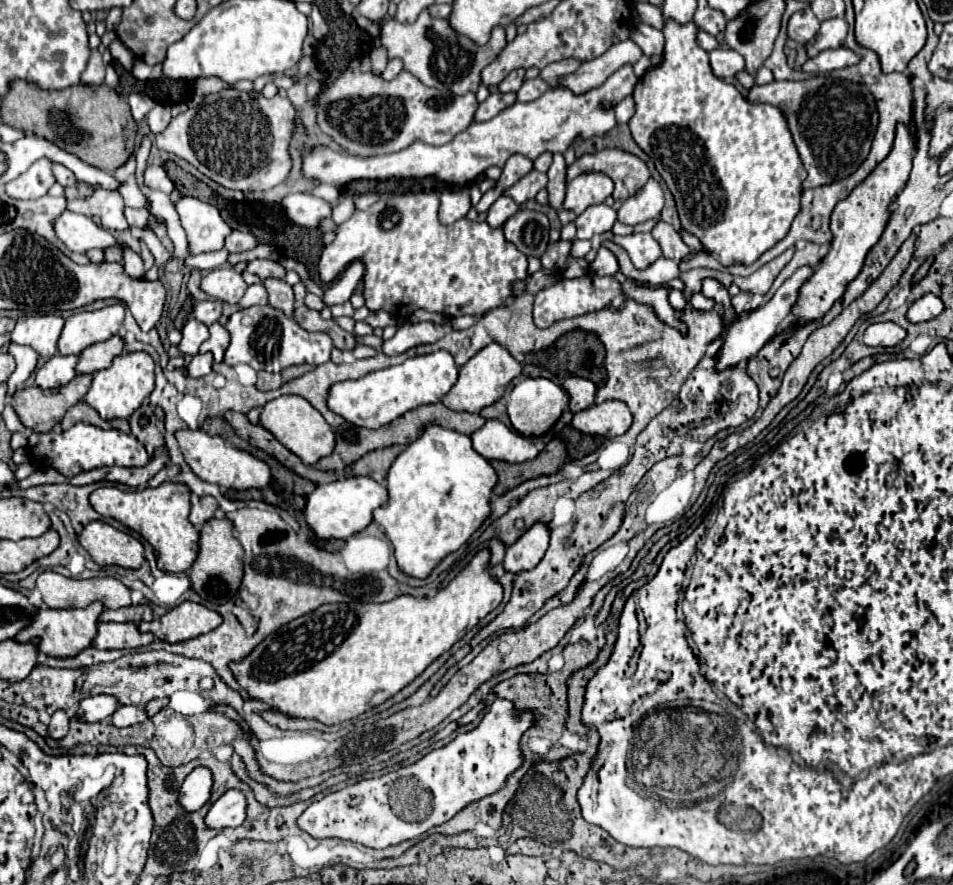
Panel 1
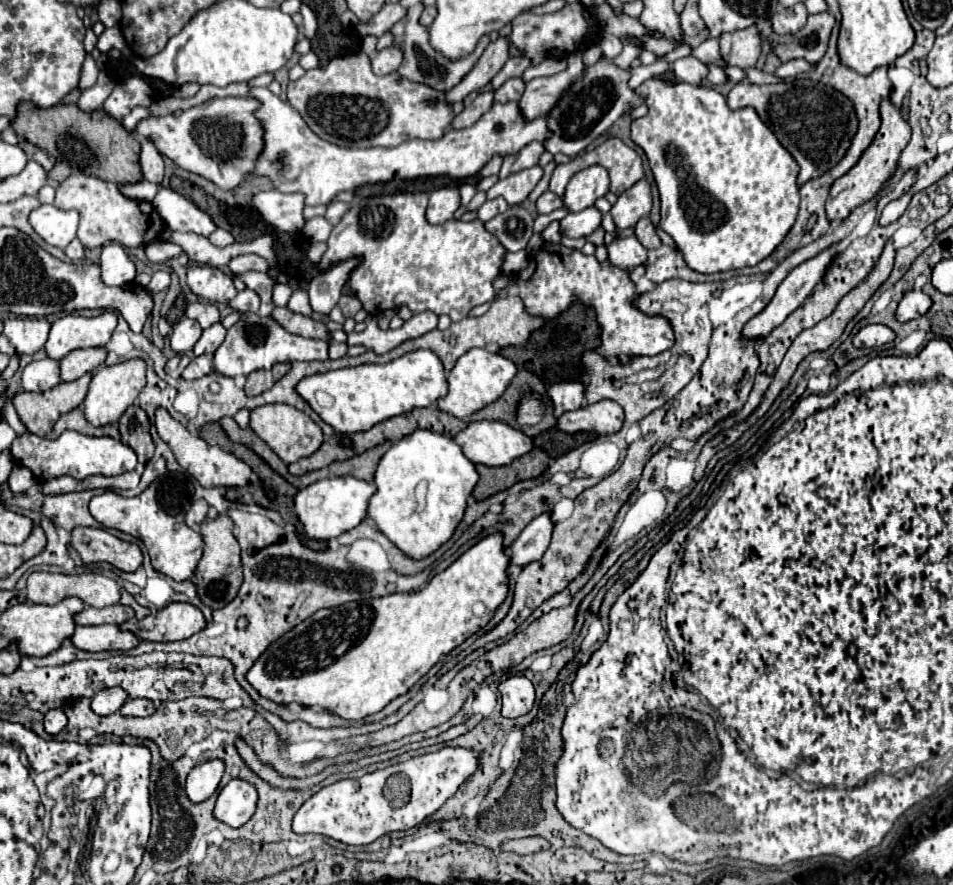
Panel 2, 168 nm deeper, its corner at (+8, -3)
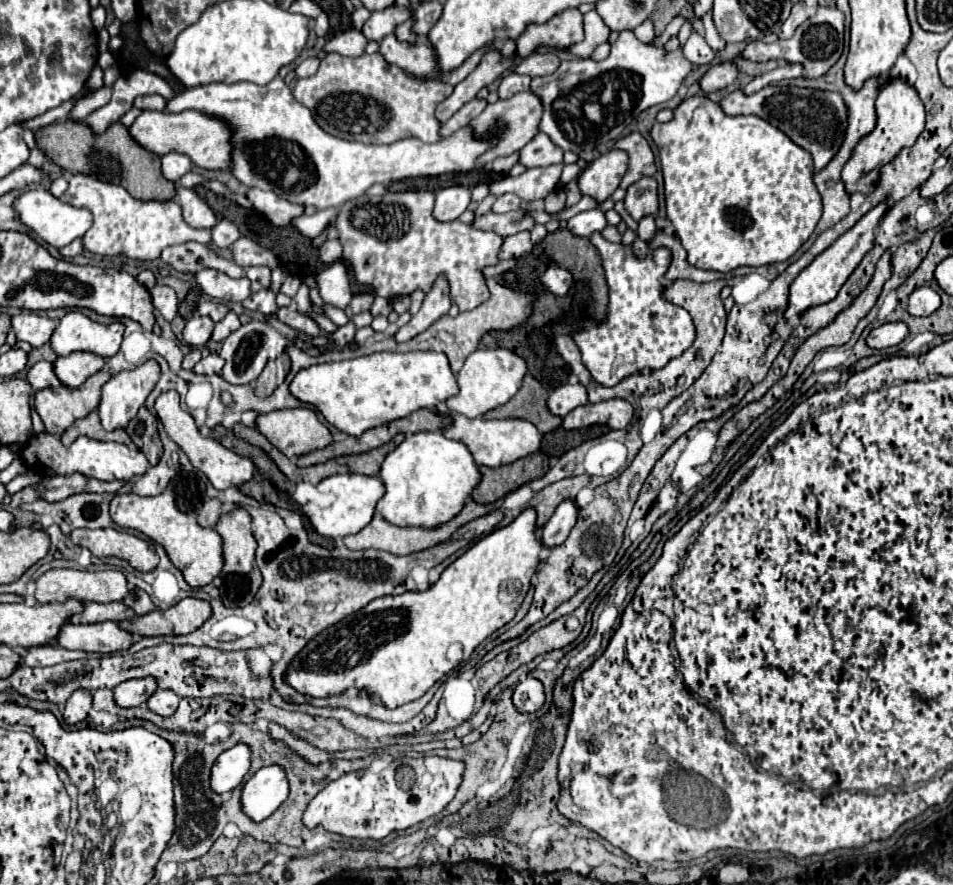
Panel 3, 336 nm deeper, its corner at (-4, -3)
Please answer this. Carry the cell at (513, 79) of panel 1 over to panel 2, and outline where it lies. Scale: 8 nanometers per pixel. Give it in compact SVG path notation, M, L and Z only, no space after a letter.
M509 58L507 62L505 62L505 66L497 72L497 76L491 80L491 84L493 84L493 88L499 88L505 80L509 80L509 78L513 78L513 76L517 76L517 78L521 78L523 76L523 72L531 66L533 62L529 60L529 58Z

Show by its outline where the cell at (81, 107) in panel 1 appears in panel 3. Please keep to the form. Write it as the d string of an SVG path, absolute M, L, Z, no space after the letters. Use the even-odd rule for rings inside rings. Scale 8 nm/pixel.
M65 120L43 126L35 134L37 146L49 160L59 164L67 172L81 172L93 178L99 178L109 184L119 184L129 190L129 194L137 200L171 200L175 196L175 184L165 180L161 174L159 156L139 146L129 130L121 122L113 122L103 134L95 134L87 124ZM133 148L135 148L135 162L133 162ZM151 156L151 162L149 162ZM119 158L119 164L117 164Z

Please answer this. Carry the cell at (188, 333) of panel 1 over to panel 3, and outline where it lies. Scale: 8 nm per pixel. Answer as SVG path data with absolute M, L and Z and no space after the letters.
M193 314L193 316L187 320L185 330L183 330L183 340L185 340L185 344L195 346L195 348L203 348L203 346L209 342L209 338L211 338L213 326L215 326L215 322L213 322L211 318Z

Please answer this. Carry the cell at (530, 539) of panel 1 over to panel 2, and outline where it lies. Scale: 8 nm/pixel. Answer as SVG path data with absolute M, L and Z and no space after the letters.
M549 512L529 522L525 530L519 534L519 538L511 544L511 564L527 566L539 560L551 542L551 532L553 532L553 520Z

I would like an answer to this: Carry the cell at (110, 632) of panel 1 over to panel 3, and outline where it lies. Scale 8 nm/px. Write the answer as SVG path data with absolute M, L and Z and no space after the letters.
M99 622L99 624L65 624L59 632L57 644L67 650L83 652L119 652L133 646L133 634L119 628L117 622Z

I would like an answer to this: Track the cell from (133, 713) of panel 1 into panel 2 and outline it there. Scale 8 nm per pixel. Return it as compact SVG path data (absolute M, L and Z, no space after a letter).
M131 698L121 706L121 714L125 716L151 716L157 710L157 704L147 698Z

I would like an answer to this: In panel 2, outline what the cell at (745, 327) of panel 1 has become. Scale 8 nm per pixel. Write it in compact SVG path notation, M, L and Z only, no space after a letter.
M833 244L833 246L829 246L827 250L819 252L815 258L811 258L811 260L799 264L797 268L793 268L793 270L789 272L789 276L779 284L779 288L777 288L773 300L765 306L765 310L763 310L761 314L757 314L755 318L751 318L751 320L745 324L745 328L743 328L743 336L745 336L745 338L765 338L765 336L767 336L773 328L777 328L777 326L779 326L779 324L781 324L781 322L783 322L793 310L801 308L803 302L813 294L815 286L823 280L827 268L829 268L829 264L831 264L831 260L835 258L835 248L837 248L837 246Z

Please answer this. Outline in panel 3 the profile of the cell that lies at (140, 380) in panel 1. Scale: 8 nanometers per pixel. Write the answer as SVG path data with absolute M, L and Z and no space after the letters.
M147 360L141 366L133 370L123 370L119 374L113 374L101 388L101 404L99 404L99 418L105 430L115 430L115 428L125 428L131 418L137 416L137 410L145 404L147 396L155 388L159 380L159 364L155 360Z

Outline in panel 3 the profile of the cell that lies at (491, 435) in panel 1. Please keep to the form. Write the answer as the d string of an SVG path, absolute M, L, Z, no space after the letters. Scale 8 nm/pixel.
M445 412L445 414L449 414L453 418L453 426L449 426L449 430L445 430L445 436L451 440L463 442L479 466L491 466L491 468L507 466L519 458L535 454L541 448L539 430L527 420L517 420L517 418L509 418L509 420L473 418L473 420L469 420L455 412Z

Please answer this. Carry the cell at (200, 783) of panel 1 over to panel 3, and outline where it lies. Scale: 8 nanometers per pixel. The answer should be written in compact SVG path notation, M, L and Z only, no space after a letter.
M237 744L225 750L213 764L211 778L209 778L211 790L217 794L227 794L233 788L237 788L249 770L249 764L251 764L249 758L251 758L251 752L245 744Z

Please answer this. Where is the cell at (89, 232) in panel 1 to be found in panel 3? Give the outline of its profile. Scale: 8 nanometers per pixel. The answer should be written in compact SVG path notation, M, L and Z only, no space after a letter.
M37 188L37 190L27 190L25 194L21 194L15 200L15 210L17 210L17 218L29 226L31 230L35 230L45 242L49 242L55 248L63 248L67 244L71 244L75 238L81 238L87 228L91 228L91 214L85 208L73 208L65 202L61 202L59 198L55 198L51 192Z

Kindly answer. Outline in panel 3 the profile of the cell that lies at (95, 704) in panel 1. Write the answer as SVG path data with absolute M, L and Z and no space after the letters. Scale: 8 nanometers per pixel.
M139 678L139 680L121 682L113 690L113 698L115 698L117 706L121 706L121 708L133 708L133 706L145 704L147 698L155 690L157 690L157 682L153 682L153 678Z

